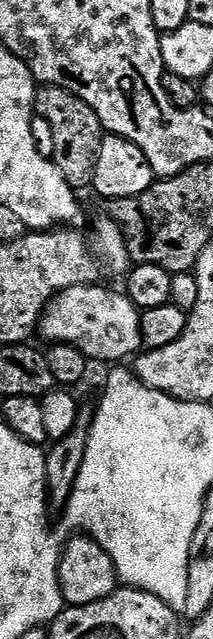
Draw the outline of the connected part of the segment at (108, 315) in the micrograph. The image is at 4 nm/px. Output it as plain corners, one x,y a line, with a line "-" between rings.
93,283
91,285
79,285
78,287
70,287
66,291
62,291
55,297
48,306
44,308
44,315
40,319
38,326
39,336
45,337
45,342
55,343
57,345
73,345
78,347
78,351
82,351
85,357
91,359
93,362
96,361
116,361
112,363
120,363
123,357
131,358
133,355
139,354
141,352
142,346
140,344
140,314
141,310
136,308
136,304
127,297
123,292
115,293
112,289
103,289
103,284

